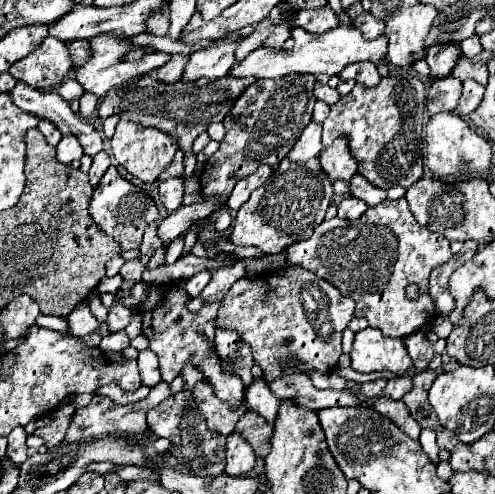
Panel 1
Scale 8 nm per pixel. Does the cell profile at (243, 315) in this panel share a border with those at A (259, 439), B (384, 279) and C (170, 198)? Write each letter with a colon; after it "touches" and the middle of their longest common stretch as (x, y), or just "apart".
A: apart
B: touches (328, 282)
C: apart

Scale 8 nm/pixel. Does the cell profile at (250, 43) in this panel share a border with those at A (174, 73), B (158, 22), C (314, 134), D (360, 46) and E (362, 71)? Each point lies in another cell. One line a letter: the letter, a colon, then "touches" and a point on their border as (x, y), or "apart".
A: apart
B: apart
C: apart
D: touches (248, 53)
E: apart

